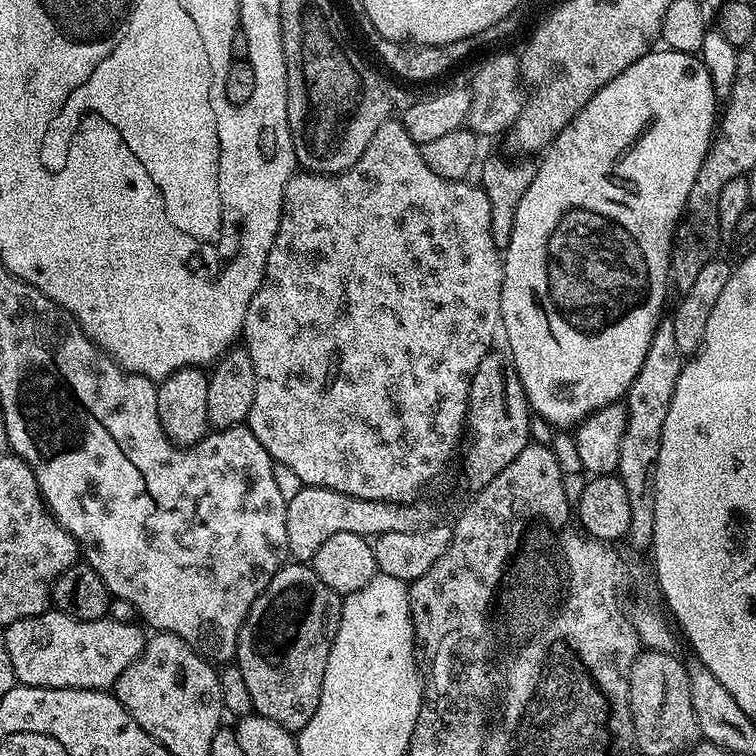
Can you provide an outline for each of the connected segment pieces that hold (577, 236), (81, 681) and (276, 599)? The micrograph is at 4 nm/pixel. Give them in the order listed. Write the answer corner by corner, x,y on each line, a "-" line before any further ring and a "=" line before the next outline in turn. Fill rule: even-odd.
671,50
656,51
649,51
647,56
634,62
625,72
618,74
618,78
598,90
598,94
594,94
594,98
590,98
585,108
572,119
572,123
566,125
548,145
542,156
544,161
541,159
536,165
530,190
526,190
522,202
518,202
514,234
510,234
510,246
502,252
504,277
500,318
503,335
504,332
508,335
507,351
511,355
513,366
518,370
518,378
528,396
531,411
535,415
537,412
546,423
557,424
560,428
571,429
602,406
617,403
627,393
638,370
642,370
646,350
650,350
650,338
662,319
660,311
664,308
664,295
668,288
670,292
672,241
684,210
688,207
690,186
694,186
698,170
702,170
702,162
712,147
714,129
718,124
716,91
699,55
=
49,610
41,616
22,618
4,628
6,649
14,664
14,674
29,688
98,688
108,690
123,672
144,652
146,632
139,623
127,624
110,619
78,620
66,612
=
285,563
276,571
274,578
270,578
266,590
262,590
262,594
256,599
254,606
248,612
248,617
244,620
242,630
238,634
236,654
234,657
235,667
242,670
244,681
246,681
246,686
250,690
250,702
252,703
252,710
255,715
270,718
270,722
278,722
278,726
282,726
282,730
293,734
300,733
310,722
310,718
314,718
314,710
318,710
318,698
322,694
322,678
326,674
326,662
330,658
332,643
338,634
341,603
341,593
330,590
330,586
326,586
326,582
322,582
322,578
318,578
318,574
307,563

